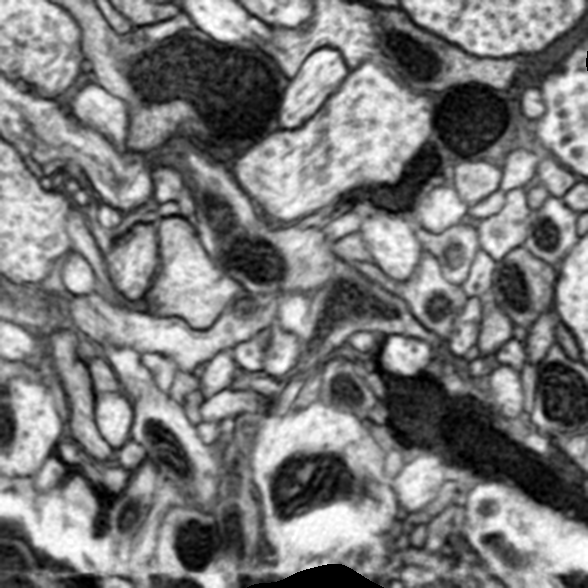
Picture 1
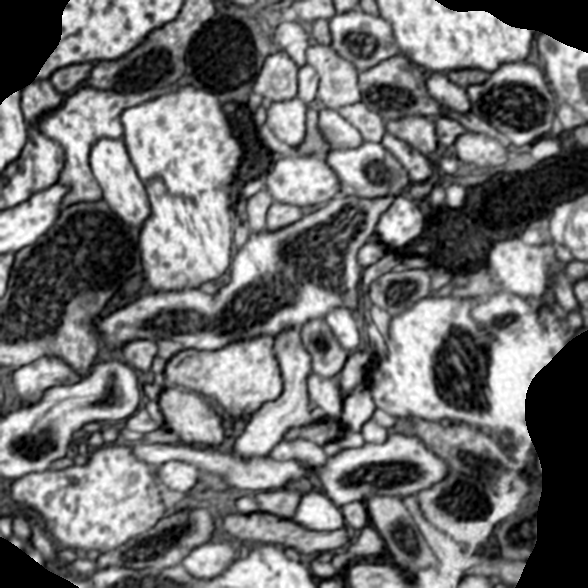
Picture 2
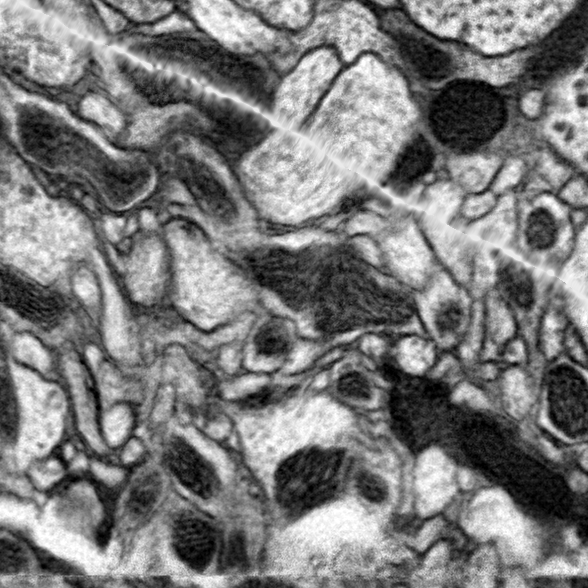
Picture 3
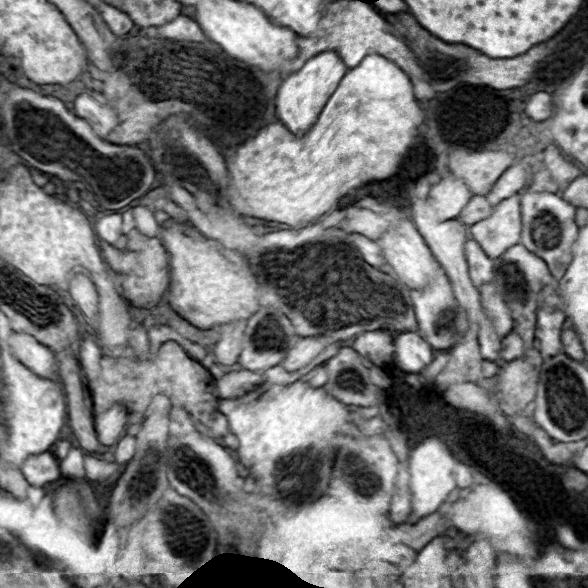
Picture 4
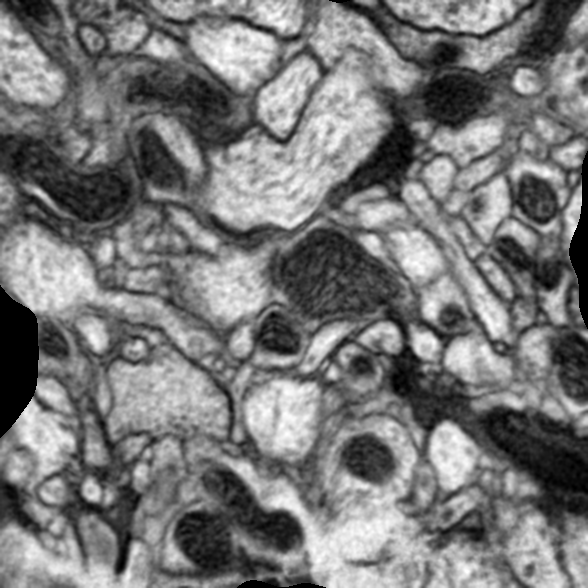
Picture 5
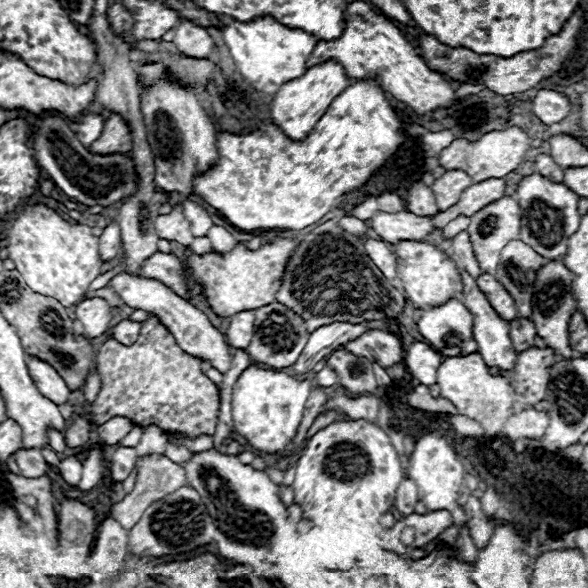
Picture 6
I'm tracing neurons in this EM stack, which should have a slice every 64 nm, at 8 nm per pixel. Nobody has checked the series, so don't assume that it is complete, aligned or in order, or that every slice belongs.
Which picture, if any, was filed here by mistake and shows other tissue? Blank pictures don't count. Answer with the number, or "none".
none

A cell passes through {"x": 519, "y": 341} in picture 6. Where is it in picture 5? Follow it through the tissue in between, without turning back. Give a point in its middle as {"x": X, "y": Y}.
{"x": 523, "y": 314}

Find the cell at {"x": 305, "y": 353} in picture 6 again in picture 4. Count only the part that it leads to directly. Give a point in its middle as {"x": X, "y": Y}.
{"x": 306, "y": 350}

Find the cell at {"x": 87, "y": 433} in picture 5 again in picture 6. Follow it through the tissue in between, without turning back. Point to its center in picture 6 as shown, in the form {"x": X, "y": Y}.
{"x": 79, "y": 432}

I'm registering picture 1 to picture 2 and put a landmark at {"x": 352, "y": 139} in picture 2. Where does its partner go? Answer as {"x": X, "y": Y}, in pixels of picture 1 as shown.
{"x": 458, "y": 272}

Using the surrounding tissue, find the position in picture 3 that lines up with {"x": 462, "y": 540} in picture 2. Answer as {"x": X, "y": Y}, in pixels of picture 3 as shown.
{"x": 162, "y": 561}

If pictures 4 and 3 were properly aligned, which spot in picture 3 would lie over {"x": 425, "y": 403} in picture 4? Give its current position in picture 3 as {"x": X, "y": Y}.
{"x": 430, "y": 405}

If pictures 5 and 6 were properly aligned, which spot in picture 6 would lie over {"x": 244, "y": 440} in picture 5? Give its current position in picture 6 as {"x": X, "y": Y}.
{"x": 229, "y": 434}

